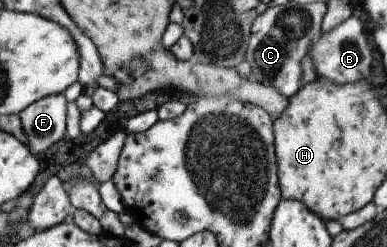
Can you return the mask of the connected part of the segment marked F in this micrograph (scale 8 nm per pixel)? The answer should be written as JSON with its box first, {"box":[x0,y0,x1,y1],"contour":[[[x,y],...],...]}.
{"box":[17,93,66,154],"contour":[[[63,93],[48,95],[17,114],[25,134],[24,142],[32,154],[46,150],[65,136],[66,103]]]}

